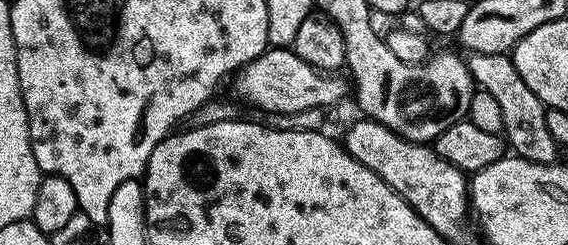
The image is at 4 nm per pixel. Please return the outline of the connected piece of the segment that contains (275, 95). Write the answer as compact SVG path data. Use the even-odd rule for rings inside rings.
M271 47L240 67L233 84L236 97L244 99L249 106L260 107L271 115L292 115L333 106L343 95L335 78L334 74L324 73L301 61L294 49Z

